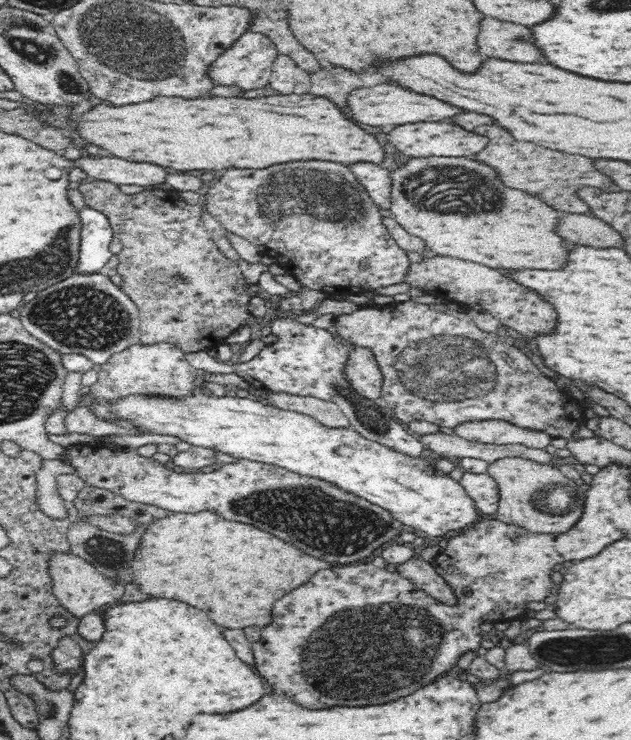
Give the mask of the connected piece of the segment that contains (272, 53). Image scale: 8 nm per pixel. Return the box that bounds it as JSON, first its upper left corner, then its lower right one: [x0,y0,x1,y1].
[206,31,277,91]

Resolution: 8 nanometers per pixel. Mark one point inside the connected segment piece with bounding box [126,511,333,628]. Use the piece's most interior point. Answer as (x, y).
(234, 572)

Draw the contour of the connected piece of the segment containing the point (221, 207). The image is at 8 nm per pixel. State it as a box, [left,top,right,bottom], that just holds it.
[205,160,409,295]

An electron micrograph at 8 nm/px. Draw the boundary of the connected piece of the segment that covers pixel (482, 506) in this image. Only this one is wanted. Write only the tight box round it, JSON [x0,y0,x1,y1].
[459,473,497,517]

